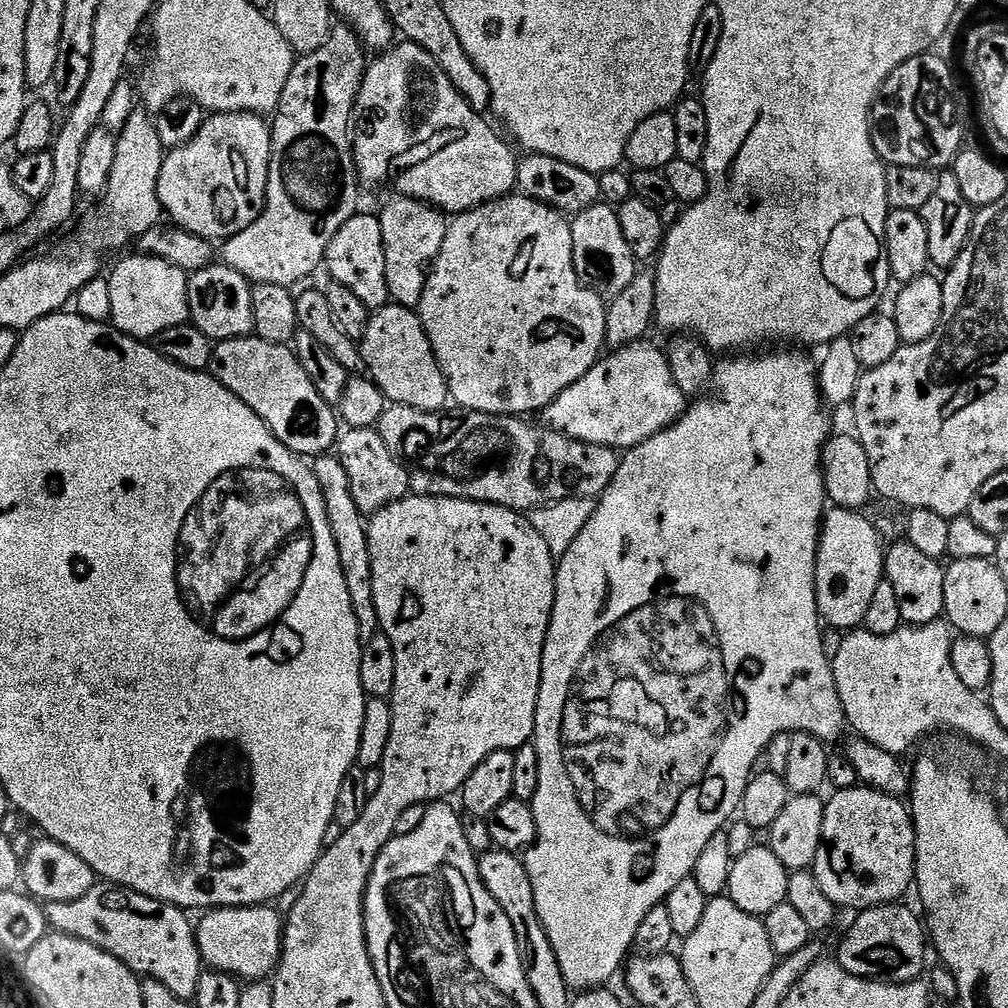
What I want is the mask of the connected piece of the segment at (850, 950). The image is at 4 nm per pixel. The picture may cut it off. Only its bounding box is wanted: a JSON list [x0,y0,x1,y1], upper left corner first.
[838,902,930,984]

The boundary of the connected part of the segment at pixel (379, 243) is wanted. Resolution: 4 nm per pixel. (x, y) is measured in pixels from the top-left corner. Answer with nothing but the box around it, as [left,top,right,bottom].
[323,214,390,310]

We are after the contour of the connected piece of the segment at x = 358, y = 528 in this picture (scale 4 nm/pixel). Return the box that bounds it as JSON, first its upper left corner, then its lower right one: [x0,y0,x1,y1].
[312,455,380,641]

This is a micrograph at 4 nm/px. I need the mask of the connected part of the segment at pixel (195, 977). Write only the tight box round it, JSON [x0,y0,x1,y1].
[46,882,206,1001]

